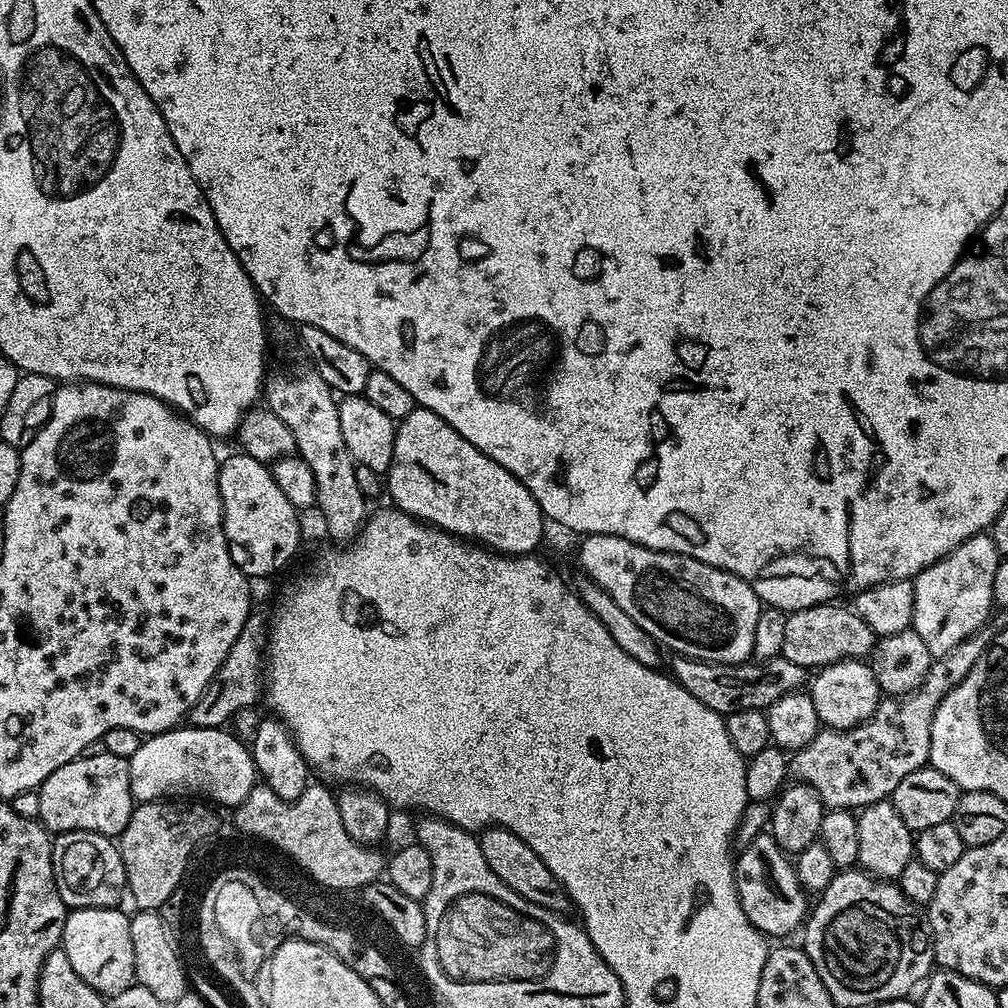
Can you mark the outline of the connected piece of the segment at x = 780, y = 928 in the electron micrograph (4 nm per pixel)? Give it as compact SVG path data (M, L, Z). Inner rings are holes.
M764 834L751 845L750 850L735 857L736 889L746 918L767 937L788 936L805 923L810 912L810 900L798 882L795 863L789 853L777 850L776 840Z

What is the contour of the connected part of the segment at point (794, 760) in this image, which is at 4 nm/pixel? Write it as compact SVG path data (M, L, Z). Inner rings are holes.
M985 626L979 628L970 638L958 642L950 654L933 659L930 670L926 674L924 683L914 692L906 696L888 696L881 699L874 714L866 722L862 722L853 728L825 728L821 727L818 733L804 748L797 748L791 753L788 761L788 774L793 781L808 784L816 791L818 798L823 802L825 809L847 808L859 810L870 806L879 800L887 800L892 795L894 786L906 778L906 774L914 774L914 770L925 767L928 764L930 754L930 728L934 722L934 714L946 698L946 694L955 684L962 682L970 670L974 670L974 662L982 658L985 650L992 645L993 629Z

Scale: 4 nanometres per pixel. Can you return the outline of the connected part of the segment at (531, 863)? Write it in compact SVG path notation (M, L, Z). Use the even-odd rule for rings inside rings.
M493 826L483 829L478 839L482 858L486 858L486 866L490 866L490 870L494 870L494 874L498 874L498 878L502 878L502 882L506 882L506 886L514 890L514 894L551 912L567 913L567 908L570 908L568 891L554 874L550 874L546 862L542 862L542 858L538 858L538 854L534 854L534 850L530 850L530 846L526 846L522 838L518 838L518 834Z

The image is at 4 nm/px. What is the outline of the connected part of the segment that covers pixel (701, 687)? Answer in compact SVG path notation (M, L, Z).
M673 655L671 675L702 706L710 706L710 710L719 712L727 718L731 712L738 710L766 710L778 698L803 689L806 684L806 669L794 666L786 657L778 655L772 660L745 662L742 664L711 664L708 660L696 660L692 656Z

